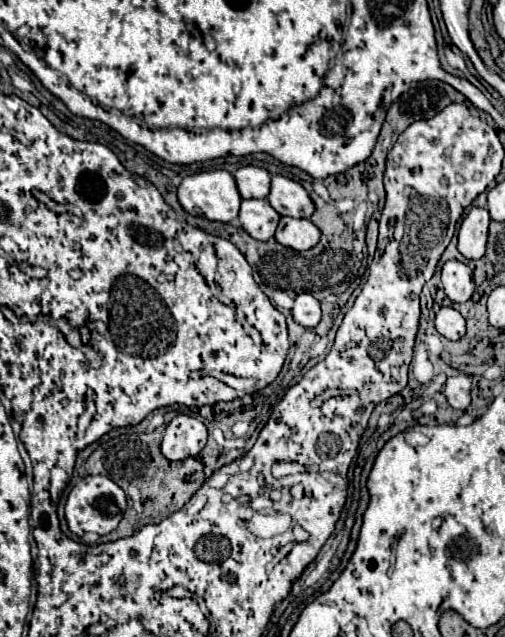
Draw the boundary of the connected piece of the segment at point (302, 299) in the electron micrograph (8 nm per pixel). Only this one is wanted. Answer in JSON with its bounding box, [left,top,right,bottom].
[293,294,321,328]

